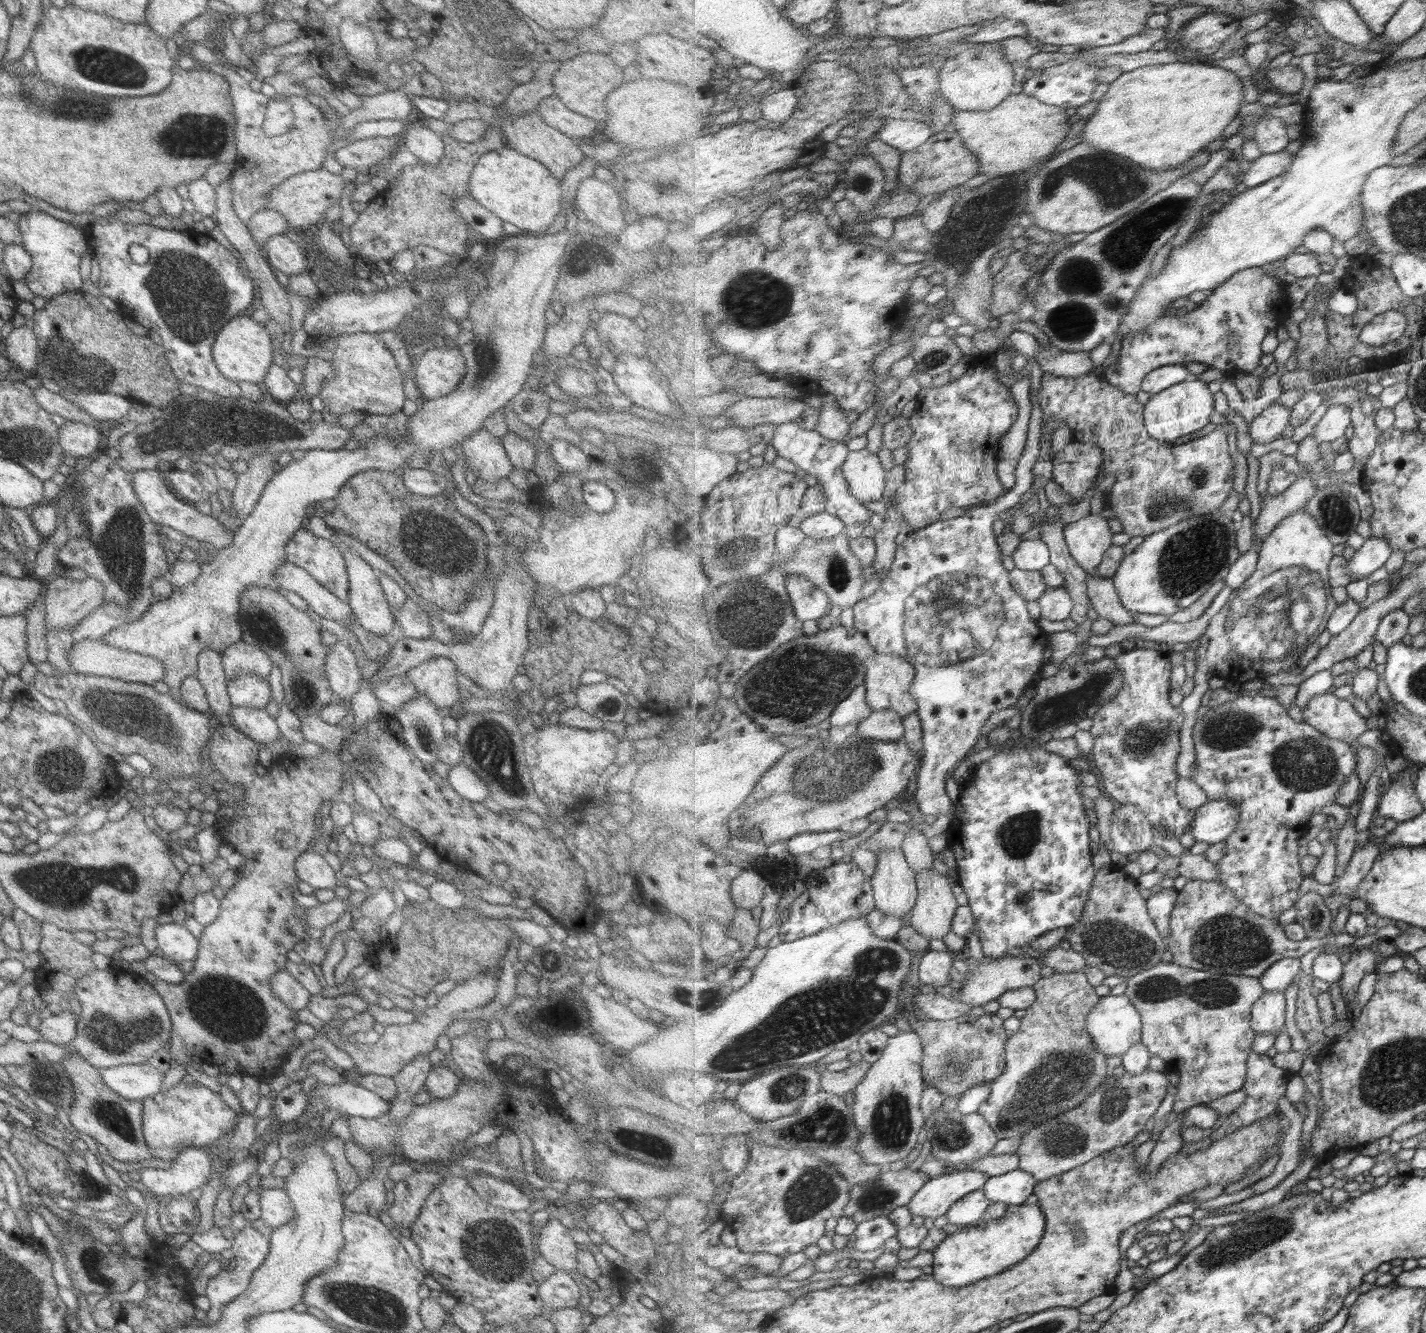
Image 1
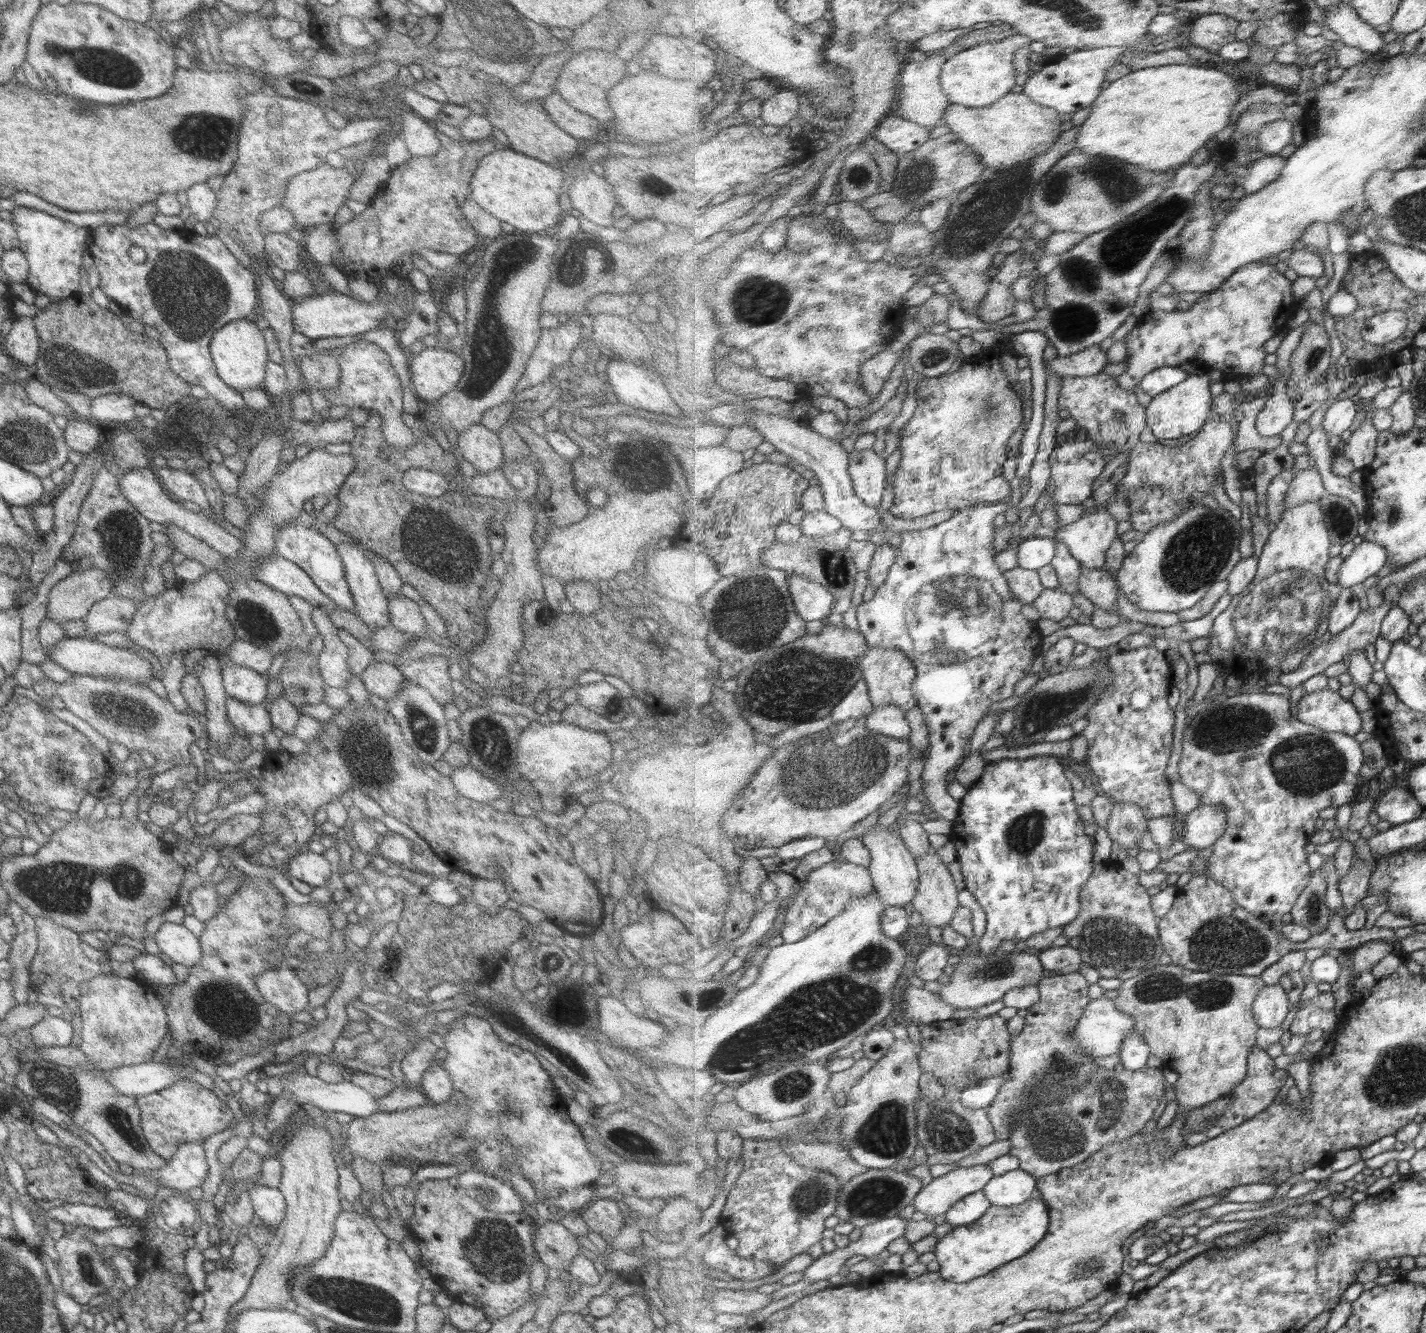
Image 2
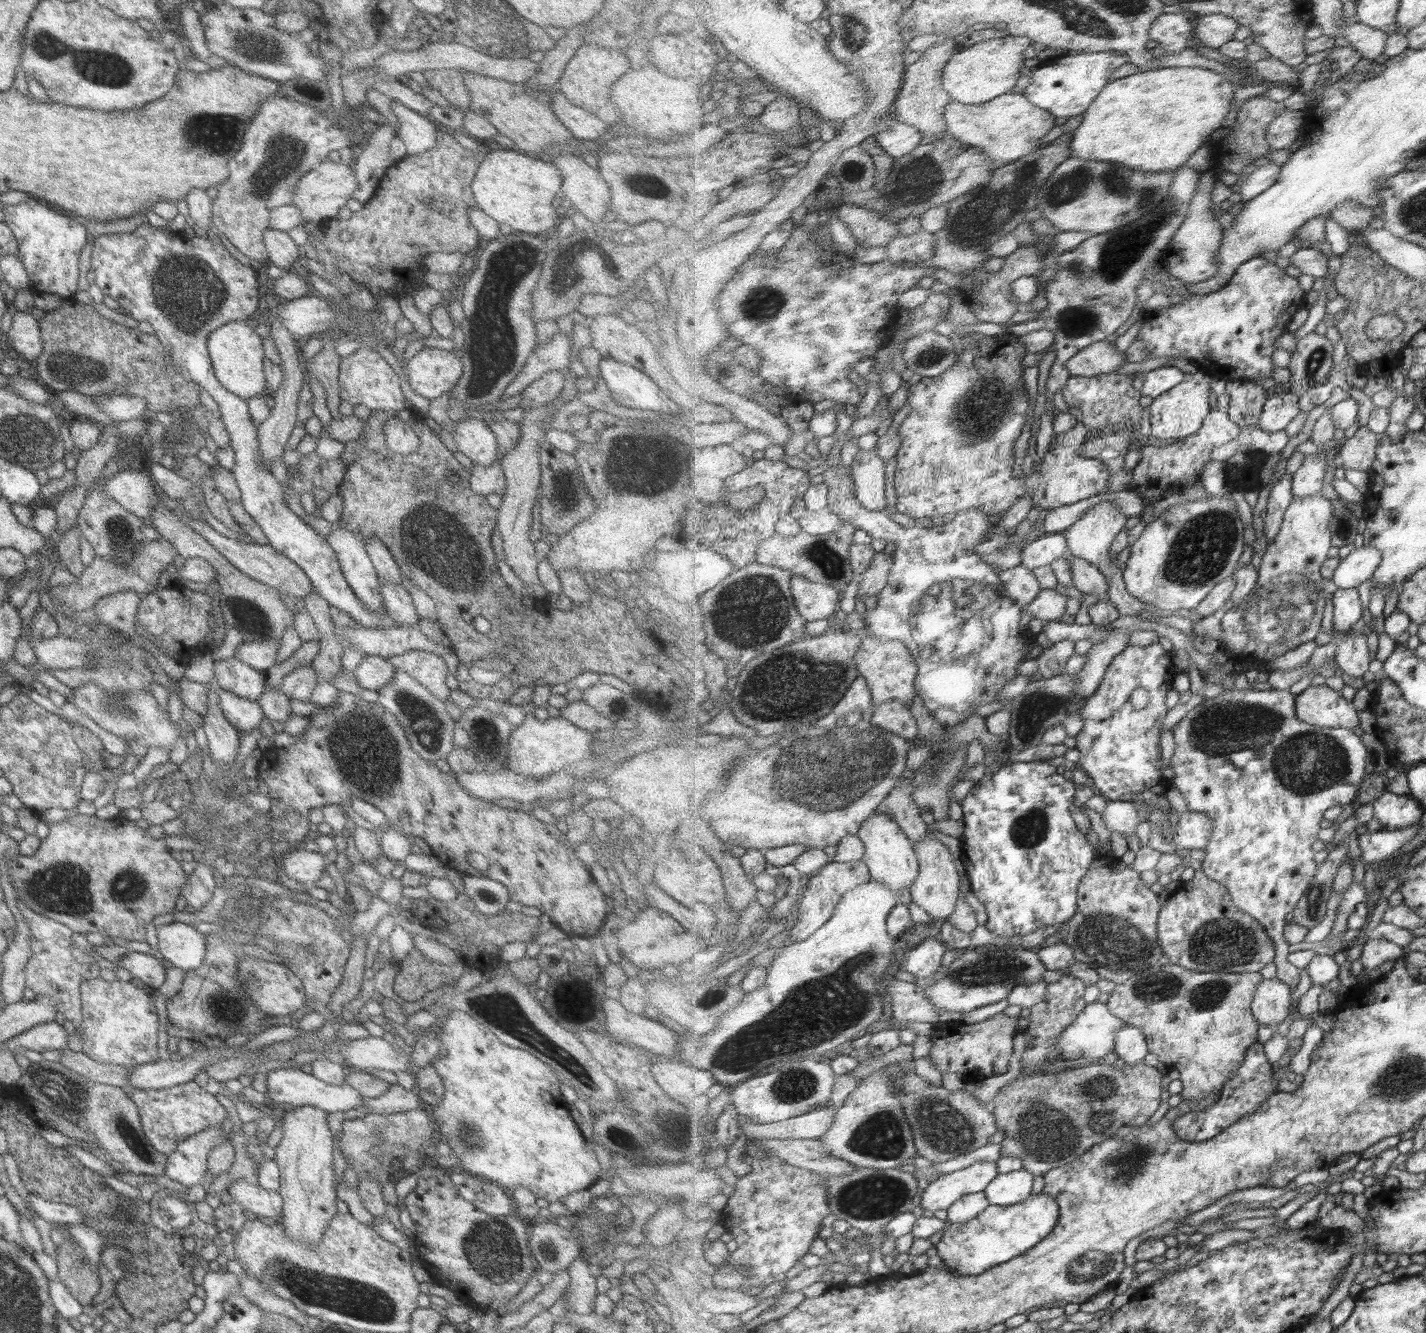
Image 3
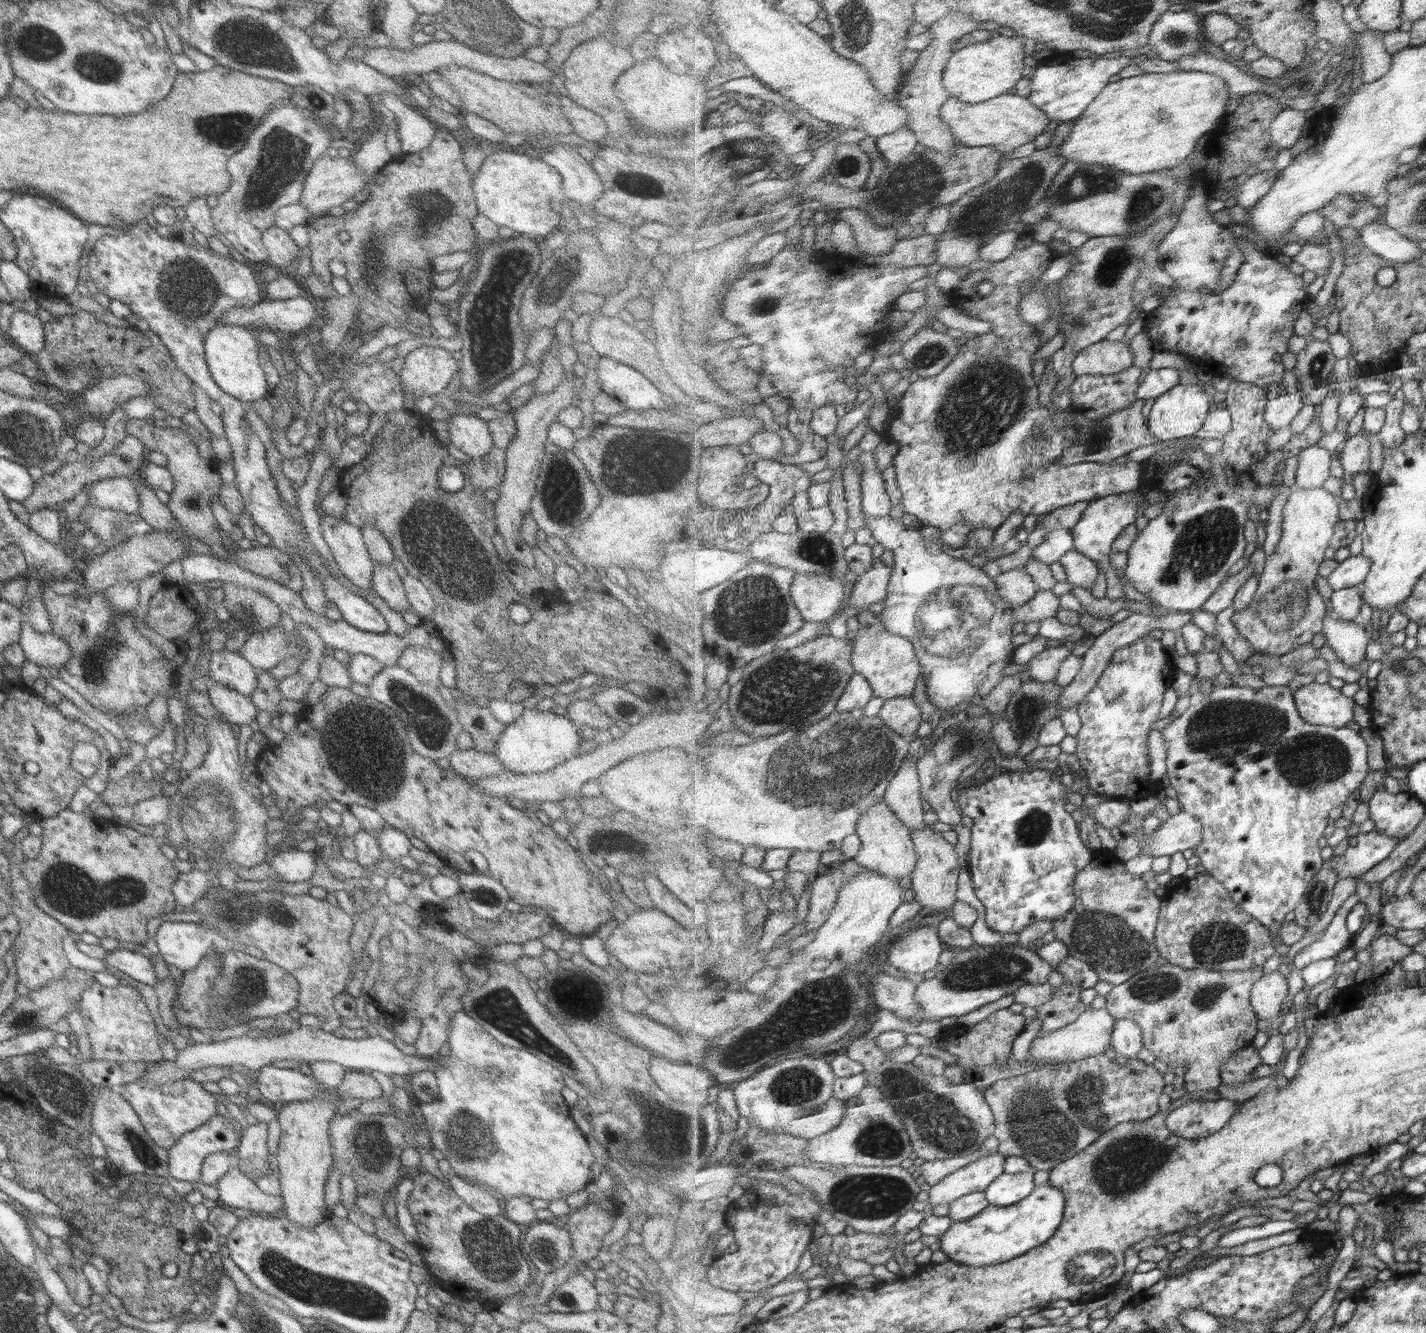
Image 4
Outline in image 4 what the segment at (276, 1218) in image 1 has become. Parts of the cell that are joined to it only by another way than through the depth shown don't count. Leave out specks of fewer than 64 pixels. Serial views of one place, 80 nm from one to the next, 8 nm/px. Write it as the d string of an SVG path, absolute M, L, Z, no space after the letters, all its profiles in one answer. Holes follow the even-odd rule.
M231 1166L215 1183L217 1201L239 1213L278 1215L282 1211L280 1196L260 1192L253 1181Z

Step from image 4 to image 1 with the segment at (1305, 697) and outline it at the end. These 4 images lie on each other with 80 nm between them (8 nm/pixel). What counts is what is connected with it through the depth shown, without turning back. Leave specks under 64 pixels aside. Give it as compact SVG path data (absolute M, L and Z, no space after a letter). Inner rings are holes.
M1327 692L1305 704L1303 718L1323 735L1351 745L1356 745L1357 738L1369 728L1368 719L1359 714L1351 698L1341 699Z

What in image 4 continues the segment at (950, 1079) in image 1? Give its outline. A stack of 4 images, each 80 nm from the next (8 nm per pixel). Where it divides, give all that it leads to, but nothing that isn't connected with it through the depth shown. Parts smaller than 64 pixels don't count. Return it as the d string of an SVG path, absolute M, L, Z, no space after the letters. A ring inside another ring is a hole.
M999 1009L973 1027L945 1029L939 1039L940 1048L956 1057L955 1064L962 1069L970 1066L1005 1066L1011 1061L1013 1042L1023 1032L1027 1018L1021 1013Z

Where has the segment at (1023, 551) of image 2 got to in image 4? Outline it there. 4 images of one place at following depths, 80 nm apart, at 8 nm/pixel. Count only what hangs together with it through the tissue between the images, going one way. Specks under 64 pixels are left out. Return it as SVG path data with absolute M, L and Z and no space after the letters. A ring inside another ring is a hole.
M1057 528L1047 534L1032 550L1032 558L1043 564L1052 565L1074 549L1074 536L1071 528Z

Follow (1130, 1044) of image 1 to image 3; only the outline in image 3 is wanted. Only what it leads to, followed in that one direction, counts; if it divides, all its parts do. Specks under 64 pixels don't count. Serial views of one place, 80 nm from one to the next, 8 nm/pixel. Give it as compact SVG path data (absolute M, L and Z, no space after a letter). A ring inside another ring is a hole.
M1108 1003L1088 1004L1058 1042L1061 1058L1105 1058L1116 1052L1116 1038L1126 1022L1111 1012Z

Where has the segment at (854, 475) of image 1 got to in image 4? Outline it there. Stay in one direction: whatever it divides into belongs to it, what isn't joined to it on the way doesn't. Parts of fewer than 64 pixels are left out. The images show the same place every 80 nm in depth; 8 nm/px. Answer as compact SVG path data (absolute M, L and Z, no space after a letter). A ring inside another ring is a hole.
M874 451L861 452L859 462L864 473L861 476L862 510L869 517L889 516L893 504L889 494L885 492L883 474L878 467Z

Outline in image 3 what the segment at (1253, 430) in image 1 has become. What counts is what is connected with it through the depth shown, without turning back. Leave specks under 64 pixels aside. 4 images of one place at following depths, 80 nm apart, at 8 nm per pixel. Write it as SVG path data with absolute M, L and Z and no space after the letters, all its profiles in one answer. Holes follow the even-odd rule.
M1277 383L1275 394L1265 400L1263 412L1259 416L1259 429L1265 433L1275 434L1285 430L1297 416L1300 410L1300 396L1288 391L1288 388Z

